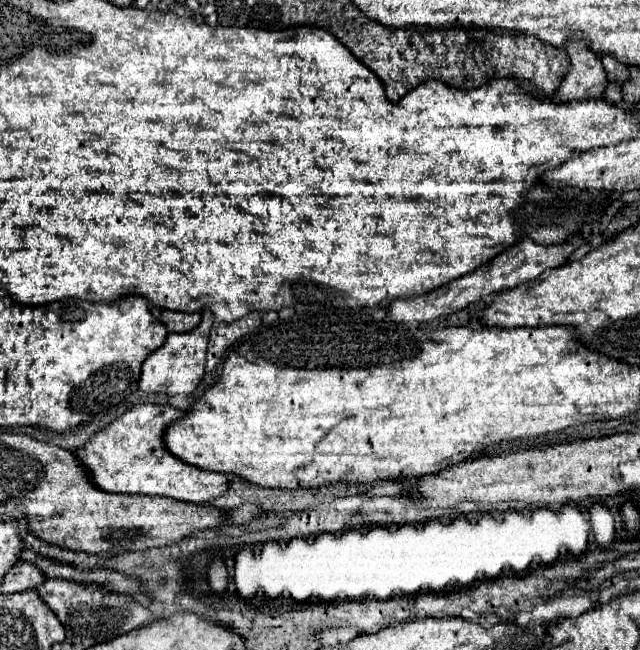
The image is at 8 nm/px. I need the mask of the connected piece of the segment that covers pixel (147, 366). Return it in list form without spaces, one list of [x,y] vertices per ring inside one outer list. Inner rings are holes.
[[[212,311],[202,313],[202,321],[196,329],[188,333],[168,333],[164,345],[156,349],[142,365],[140,389],[146,393],[166,393],[166,395],[190,395],[204,377],[206,363],[206,345],[212,327]]]

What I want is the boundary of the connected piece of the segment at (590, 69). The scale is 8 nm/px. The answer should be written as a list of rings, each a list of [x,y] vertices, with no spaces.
[[[568,41],[564,49],[570,57],[570,73],[566,73],[554,97],[558,101],[582,101],[588,99],[588,93],[594,99],[602,97],[608,79],[598,55],[586,49],[582,41]]]

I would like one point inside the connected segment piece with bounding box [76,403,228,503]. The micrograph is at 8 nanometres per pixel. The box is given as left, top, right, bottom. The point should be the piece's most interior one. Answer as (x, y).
(128, 456)

